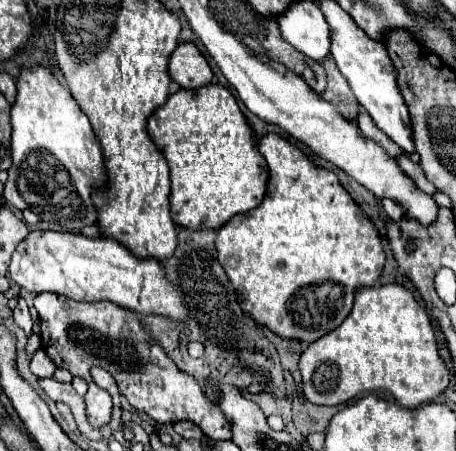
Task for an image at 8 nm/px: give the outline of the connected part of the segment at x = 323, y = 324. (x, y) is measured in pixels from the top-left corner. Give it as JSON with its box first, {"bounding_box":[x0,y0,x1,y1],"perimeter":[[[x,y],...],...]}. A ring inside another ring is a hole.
{"bounding_box":[216,134,384,342],"perimeter":[[[266,134],[258,142],[260,154],[268,162],[268,188],[262,204],[242,216],[234,216],[216,234],[218,262],[222,264],[232,288],[238,294],[240,308],[256,324],[270,328],[274,334],[286,340],[316,342],[330,330],[338,328],[352,308],[352,300],[358,288],[370,288],[378,280],[384,268],[384,250],[378,230],[362,214],[358,204],[340,186],[338,176],[330,170],[318,168],[298,146],[282,138],[280,134]],[[328,282],[336,282],[344,290],[344,300],[334,304],[320,302],[316,288]]]}

